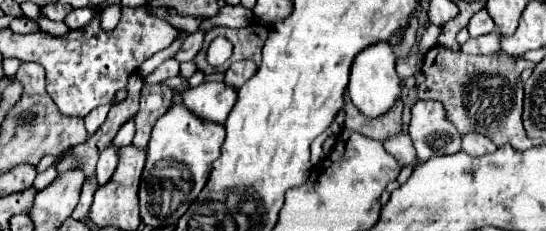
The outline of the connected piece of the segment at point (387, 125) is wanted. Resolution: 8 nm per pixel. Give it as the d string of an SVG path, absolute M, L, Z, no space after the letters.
M344 92L344 114L346 120L352 120L352 130L374 138L378 142L386 142L388 138L396 136L402 132L402 102L398 100L384 116L366 118L350 100L348 92Z

